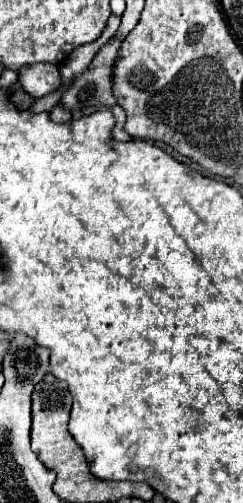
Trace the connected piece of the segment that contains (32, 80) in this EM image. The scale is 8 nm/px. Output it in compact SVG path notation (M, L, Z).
M35 63L19 67L19 83L33 97L43 97L61 85L59 67L55 63Z

